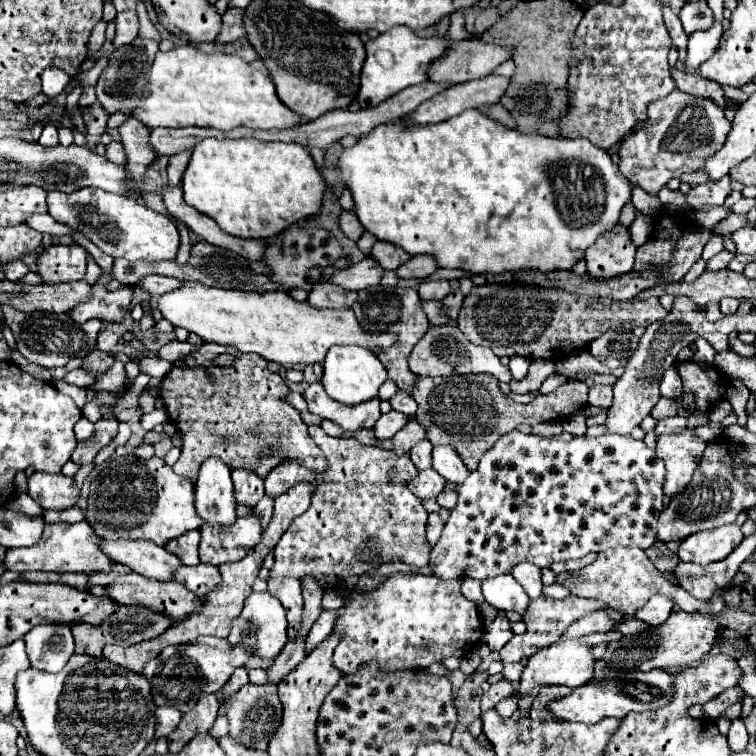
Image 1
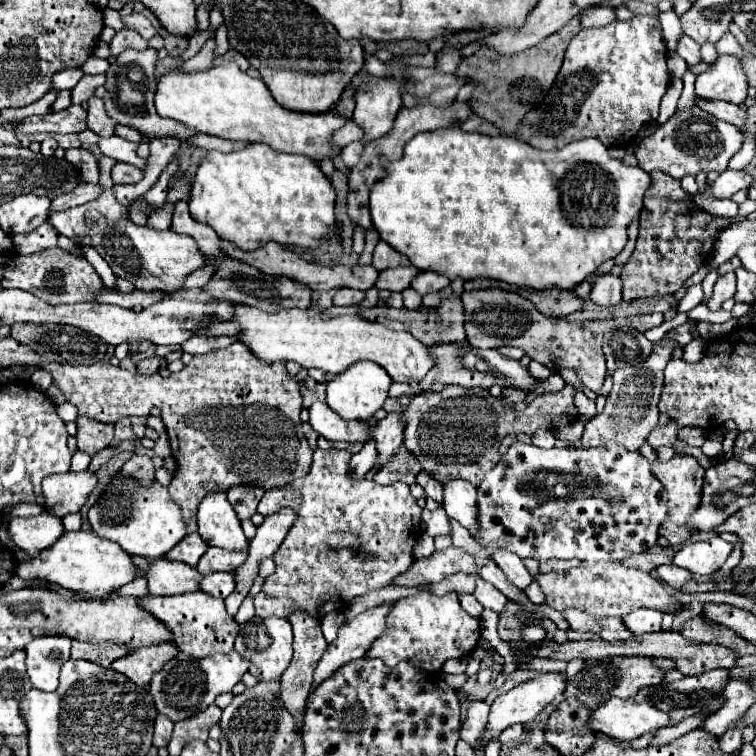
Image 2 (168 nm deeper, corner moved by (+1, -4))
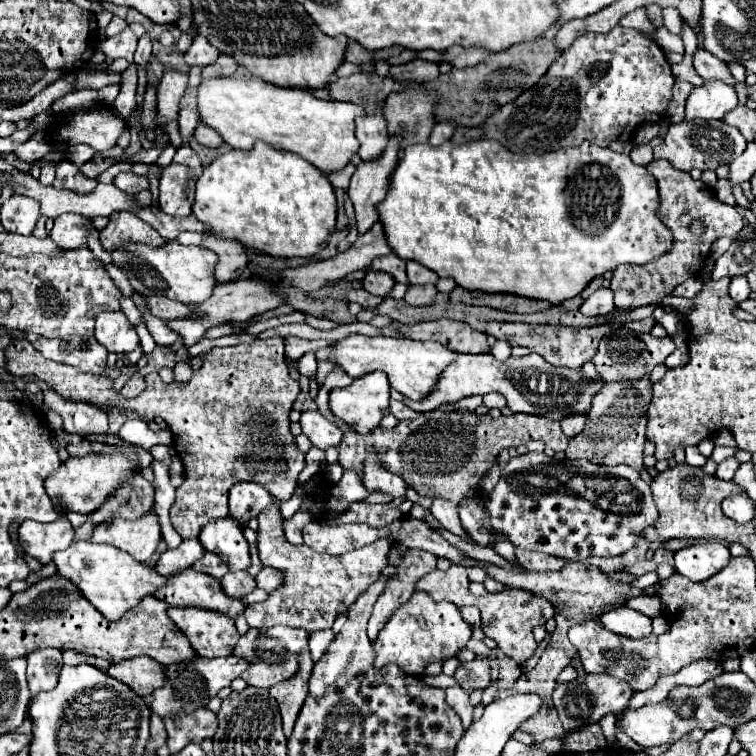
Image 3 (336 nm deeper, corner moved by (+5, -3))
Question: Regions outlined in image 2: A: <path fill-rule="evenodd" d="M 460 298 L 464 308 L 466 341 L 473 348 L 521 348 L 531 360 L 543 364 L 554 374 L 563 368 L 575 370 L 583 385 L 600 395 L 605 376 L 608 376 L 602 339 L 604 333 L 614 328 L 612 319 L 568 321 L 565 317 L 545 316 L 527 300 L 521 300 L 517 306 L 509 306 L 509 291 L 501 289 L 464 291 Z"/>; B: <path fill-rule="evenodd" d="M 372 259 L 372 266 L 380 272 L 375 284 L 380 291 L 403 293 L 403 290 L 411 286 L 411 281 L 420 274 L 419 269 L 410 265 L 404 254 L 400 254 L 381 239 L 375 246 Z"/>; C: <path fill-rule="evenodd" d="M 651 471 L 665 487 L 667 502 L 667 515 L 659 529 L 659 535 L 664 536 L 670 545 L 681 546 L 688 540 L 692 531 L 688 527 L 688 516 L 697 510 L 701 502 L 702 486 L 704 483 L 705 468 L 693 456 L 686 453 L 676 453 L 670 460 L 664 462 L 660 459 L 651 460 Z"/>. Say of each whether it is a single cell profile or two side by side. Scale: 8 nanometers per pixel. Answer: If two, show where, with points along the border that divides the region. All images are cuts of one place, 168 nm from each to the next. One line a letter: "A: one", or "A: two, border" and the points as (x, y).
A: one
B: two, border (410, 265), (389, 267), (380, 272)
C: one

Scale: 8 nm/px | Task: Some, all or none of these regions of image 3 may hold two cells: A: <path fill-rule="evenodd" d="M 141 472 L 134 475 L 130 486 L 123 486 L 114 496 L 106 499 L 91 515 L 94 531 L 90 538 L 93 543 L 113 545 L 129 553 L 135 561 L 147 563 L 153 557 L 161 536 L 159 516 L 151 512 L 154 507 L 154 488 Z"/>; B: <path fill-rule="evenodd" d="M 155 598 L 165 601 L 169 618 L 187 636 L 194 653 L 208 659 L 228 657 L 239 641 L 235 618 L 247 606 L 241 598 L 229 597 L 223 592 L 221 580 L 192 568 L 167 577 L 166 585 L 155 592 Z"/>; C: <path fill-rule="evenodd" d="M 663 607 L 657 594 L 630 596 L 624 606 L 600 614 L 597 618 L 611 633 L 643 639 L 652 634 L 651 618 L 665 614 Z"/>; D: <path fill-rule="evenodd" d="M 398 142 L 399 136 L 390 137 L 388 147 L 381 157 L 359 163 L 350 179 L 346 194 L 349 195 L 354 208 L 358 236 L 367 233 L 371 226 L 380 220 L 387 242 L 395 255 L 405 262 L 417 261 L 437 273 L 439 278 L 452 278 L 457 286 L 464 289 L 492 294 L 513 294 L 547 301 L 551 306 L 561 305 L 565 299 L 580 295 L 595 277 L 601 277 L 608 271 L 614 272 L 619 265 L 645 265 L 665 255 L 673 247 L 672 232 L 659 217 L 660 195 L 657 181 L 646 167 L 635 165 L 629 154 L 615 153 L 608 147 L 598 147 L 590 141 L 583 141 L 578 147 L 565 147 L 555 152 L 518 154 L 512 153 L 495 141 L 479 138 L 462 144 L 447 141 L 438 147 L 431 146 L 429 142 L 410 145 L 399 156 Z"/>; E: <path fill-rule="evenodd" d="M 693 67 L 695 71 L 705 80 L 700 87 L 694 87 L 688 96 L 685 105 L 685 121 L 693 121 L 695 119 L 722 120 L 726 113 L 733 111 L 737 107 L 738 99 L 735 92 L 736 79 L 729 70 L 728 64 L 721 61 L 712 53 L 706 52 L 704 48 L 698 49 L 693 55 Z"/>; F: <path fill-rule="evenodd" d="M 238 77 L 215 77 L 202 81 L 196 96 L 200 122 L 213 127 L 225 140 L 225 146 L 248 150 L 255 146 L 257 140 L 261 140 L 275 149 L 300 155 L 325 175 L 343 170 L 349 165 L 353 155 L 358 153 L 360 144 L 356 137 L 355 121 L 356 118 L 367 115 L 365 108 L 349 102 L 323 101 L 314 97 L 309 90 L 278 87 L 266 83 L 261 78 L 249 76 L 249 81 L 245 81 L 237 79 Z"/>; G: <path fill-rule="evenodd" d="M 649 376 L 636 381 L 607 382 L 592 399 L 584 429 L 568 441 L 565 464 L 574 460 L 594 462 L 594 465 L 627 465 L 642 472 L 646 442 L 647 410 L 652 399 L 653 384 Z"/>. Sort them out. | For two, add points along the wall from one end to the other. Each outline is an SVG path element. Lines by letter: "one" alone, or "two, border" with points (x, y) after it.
A: two, border (150, 512), (133, 519), (116, 517), (94, 527)
B: two, border (170, 607), (195, 606), (226, 614), (233, 619)
C: two, border (623, 606), (638, 610), (650, 618)
D: two, border (400, 156), (390, 176), (386, 194), (377, 206), (378, 219)
E: two, border (705, 82), (707, 80), (720, 80), (734, 87)
F: one
G: one

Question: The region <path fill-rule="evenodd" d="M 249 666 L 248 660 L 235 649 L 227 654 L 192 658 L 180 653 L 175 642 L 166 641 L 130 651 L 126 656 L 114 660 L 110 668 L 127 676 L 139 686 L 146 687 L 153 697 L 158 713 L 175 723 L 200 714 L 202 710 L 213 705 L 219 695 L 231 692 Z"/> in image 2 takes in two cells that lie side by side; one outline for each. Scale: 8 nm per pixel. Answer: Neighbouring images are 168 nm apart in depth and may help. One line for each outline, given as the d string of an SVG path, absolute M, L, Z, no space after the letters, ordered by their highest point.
M159 642L130 651L126 656L114 660L110 668L127 676L139 686L147 688L151 677L178 653L180 648L175 642Z
M235 649L227 654L218 653L203 658L192 658L185 653L178 653L151 677L147 689L153 697L158 713L175 723L200 714L202 710L213 705L219 695L231 692L249 666L248 660Z

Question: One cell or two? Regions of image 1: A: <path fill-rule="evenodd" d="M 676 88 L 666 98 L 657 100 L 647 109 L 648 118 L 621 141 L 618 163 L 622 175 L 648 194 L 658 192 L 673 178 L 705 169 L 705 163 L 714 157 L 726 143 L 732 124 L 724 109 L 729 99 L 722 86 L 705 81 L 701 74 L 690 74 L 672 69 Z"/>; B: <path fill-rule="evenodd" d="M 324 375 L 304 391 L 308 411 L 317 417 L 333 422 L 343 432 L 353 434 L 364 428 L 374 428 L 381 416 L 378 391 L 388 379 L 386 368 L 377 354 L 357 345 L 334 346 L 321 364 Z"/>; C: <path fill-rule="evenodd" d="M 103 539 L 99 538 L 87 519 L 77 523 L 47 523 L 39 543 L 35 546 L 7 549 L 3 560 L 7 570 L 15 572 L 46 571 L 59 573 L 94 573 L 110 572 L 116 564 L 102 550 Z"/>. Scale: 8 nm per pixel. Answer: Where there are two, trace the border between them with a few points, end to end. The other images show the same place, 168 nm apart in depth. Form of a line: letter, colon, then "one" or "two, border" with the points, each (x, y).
A: two, border (676, 88), (678, 87), (685, 93), (706, 98), (723, 109)
B: two, border (320, 380), (325, 393), (331, 399), (344, 405), (355, 405), (377, 397)
C: one

